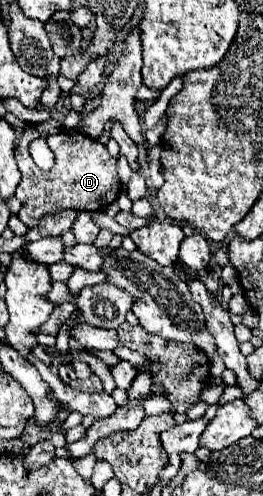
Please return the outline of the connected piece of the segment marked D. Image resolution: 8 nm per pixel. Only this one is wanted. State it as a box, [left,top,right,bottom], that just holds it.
[16,127,120,227]

